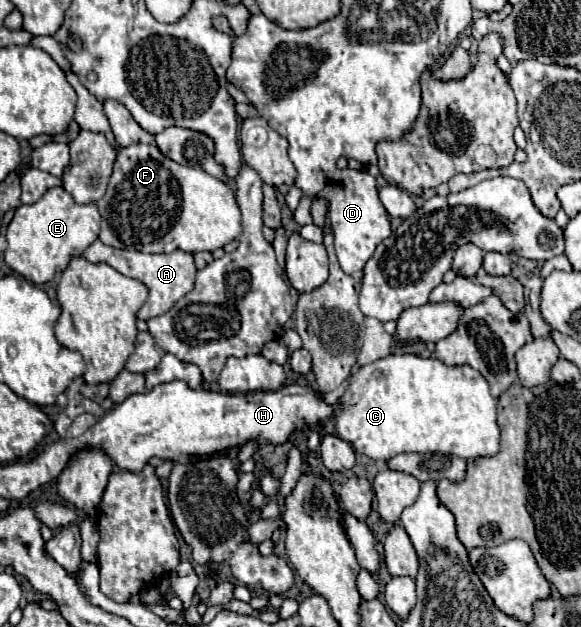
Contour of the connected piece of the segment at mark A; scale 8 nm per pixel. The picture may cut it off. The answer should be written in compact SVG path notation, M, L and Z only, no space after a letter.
M96 240L92 246L88 246L84 250L82 256L92 264L104 262L104 264L112 266L116 272L120 272L128 278L140 280L148 288L148 300L142 304L142 308L138 312L140 320L148 320L152 316L160 316L160 314L168 312L174 306L174 302L178 302L194 286L196 268L194 268L192 254L182 252L182 250L174 250L172 254L142 254L142 252L110 248L110 246L104 246L100 240Z

